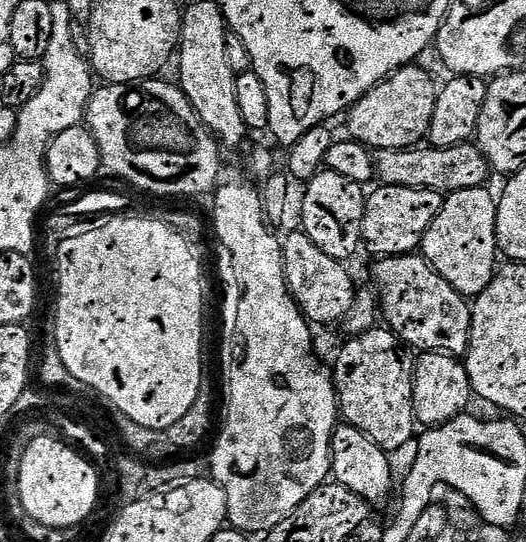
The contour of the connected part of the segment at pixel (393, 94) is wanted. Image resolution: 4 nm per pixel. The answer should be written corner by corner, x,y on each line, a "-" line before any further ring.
411,64
395,71
353,105
347,114
348,136
352,140
376,151
411,149
420,146
428,138
439,89
438,86
433,86
427,70
417,68
416,64

